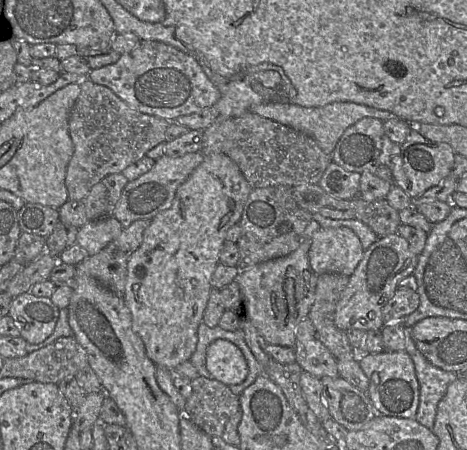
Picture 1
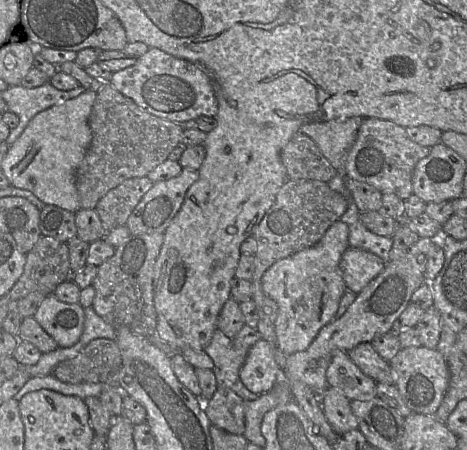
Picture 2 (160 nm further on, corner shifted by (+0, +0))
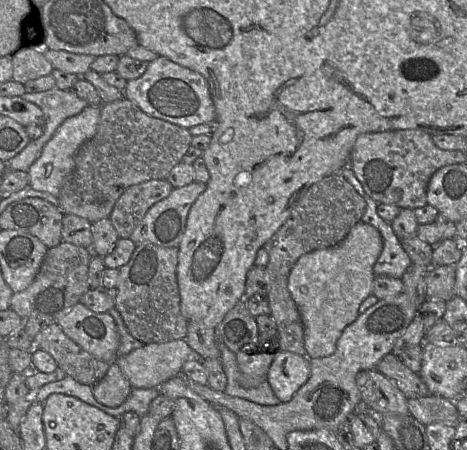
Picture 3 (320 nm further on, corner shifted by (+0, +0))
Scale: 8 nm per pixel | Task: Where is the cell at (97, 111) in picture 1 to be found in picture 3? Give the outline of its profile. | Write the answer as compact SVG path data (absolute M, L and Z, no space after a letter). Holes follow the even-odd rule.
M125 97L101 105L97 131L76 153L72 174L59 197L59 207L64 214L85 218L93 223L109 218L113 207L123 192L130 186L149 180L164 180L191 145L192 135L184 127L152 117Z

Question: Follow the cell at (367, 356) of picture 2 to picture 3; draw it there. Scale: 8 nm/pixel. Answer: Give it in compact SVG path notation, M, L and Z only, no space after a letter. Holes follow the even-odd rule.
M393 353L384 356L375 370L390 379L408 399L431 395L421 377L406 367Z

